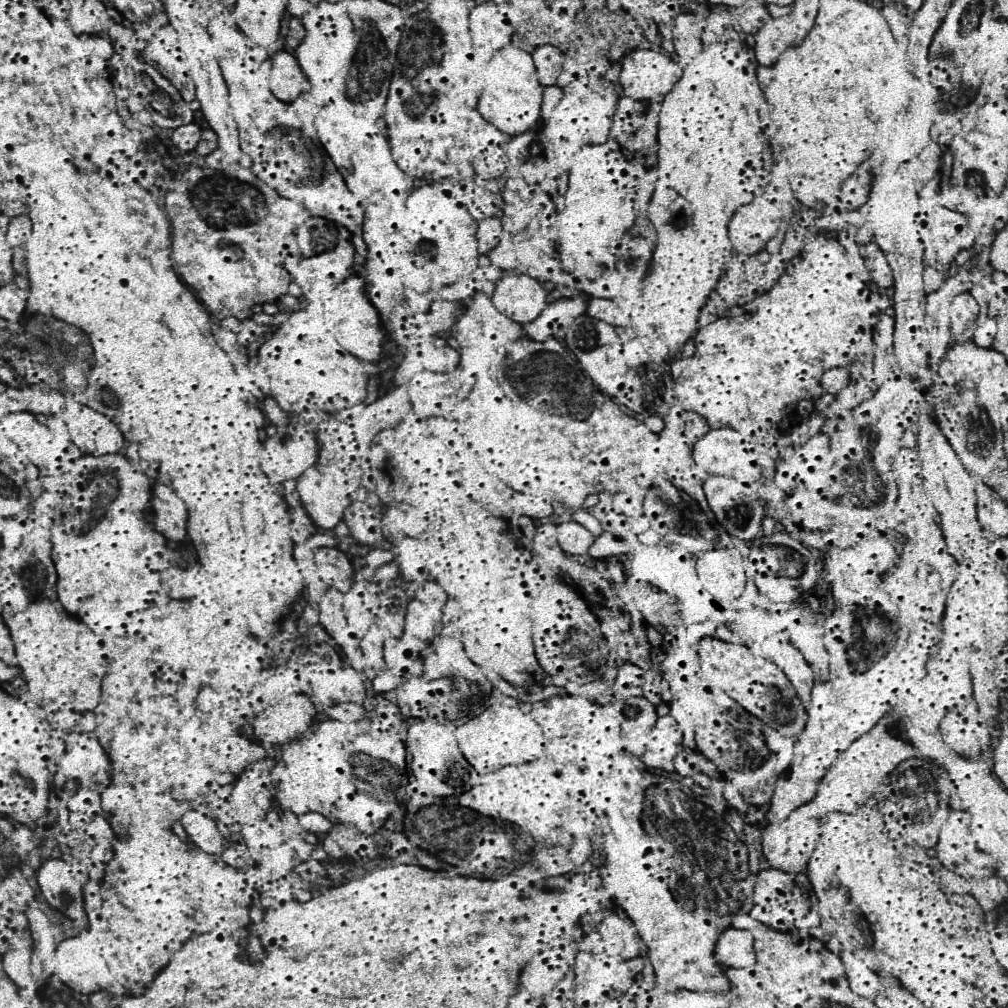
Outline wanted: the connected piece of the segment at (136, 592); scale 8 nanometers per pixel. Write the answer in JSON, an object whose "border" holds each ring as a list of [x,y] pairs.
{"border":[[[108,453],[108,455],[80,455],[80,459],[74,463],[72,471],[68,473],[62,473],[58,477],[58,483],[44,491],[38,499],[34,499],[32,507],[40,513],[44,513],[46,517],[52,519],[52,529],[50,529],[50,537],[52,537],[52,559],[54,559],[54,567],[56,567],[56,573],[58,573],[58,601],[62,603],[62,607],[74,615],[76,619],[84,621],[96,635],[126,635],[126,625],[130,625],[134,621],[134,617],[152,607],[162,595],[164,595],[164,589],[162,589],[162,581],[160,581],[160,573],[162,573],[162,551],[166,540],[156,529],[154,525],[150,523],[148,519],[148,509],[150,509],[150,489],[152,489],[152,483],[154,479],[152,477],[146,477],[142,471],[136,471],[132,469],[126,459],[120,455],[120,453]]]}

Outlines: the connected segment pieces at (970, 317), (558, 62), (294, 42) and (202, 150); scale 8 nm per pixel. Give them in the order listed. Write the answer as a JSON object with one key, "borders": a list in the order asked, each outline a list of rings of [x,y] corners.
{"borders":[[[[962,293],[962,295],[954,297],[948,317],[950,317],[950,321],[948,321],[950,331],[952,333],[958,333],[966,325],[970,325],[970,323],[976,321],[976,317],[978,317],[978,303],[970,295]]],[[[538,45],[532,53],[536,69],[538,69],[538,81],[540,85],[554,85],[564,61],[564,55],[560,49],[554,49],[554,45]]],[[[292,17],[290,21],[290,31],[286,35],[286,47],[290,51],[296,51],[298,45],[302,43],[304,39],[304,27],[302,27],[302,17]]],[[[206,127],[206,129],[202,131],[200,143],[196,145],[196,153],[198,153],[200,157],[206,157],[206,155],[212,153],[214,149],[218,149],[218,137],[216,137],[216,133],[214,133],[210,127]]]]}

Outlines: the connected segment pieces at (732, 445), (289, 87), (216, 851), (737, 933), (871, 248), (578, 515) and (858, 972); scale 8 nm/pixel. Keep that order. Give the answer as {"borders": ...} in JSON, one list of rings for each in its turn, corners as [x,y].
{"borders":[[[[720,427],[720,429],[710,429],[698,443],[694,443],[694,459],[700,469],[700,477],[706,483],[708,477],[712,475],[728,475],[744,483],[752,483],[760,479],[760,467],[756,463],[756,455],[752,449],[752,443],[746,443],[738,431],[730,427]]],[[[276,51],[270,57],[270,65],[272,69],[268,73],[268,83],[272,93],[282,101],[294,99],[300,93],[300,81],[304,77],[298,59],[288,51]]],[[[190,809],[180,817],[180,825],[188,833],[196,849],[212,855],[222,855],[222,851],[226,849],[226,841],[218,831],[218,823],[210,815]]],[[[728,927],[716,943],[716,957],[726,969],[746,969],[756,971],[756,953],[752,935],[744,929]]],[[[866,243],[864,251],[866,251],[866,267],[868,267],[872,281],[880,289],[890,289],[894,285],[894,279],[892,279],[892,271],[890,271],[882,251],[874,243]]],[[[578,509],[578,511],[574,511],[574,521],[576,523],[580,523],[586,531],[590,531],[594,537],[596,535],[600,535],[604,529],[602,529],[602,525],[588,513],[588,511],[582,511],[582,509]]],[[[842,949],[838,951],[838,955],[842,957],[842,961],[846,965],[850,989],[854,993],[858,993],[860,997],[868,997],[868,999],[872,999],[876,993],[880,993],[878,975],[862,959],[858,959],[858,957],[842,951]]]]}

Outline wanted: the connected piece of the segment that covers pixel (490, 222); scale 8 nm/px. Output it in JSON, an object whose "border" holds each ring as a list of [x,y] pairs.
{"border":[[[484,217],[478,221],[478,251],[480,253],[488,253],[496,243],[498,243],[498,237],[500,237],[500,229],[502,229],[502,223],[498,217]]]}

